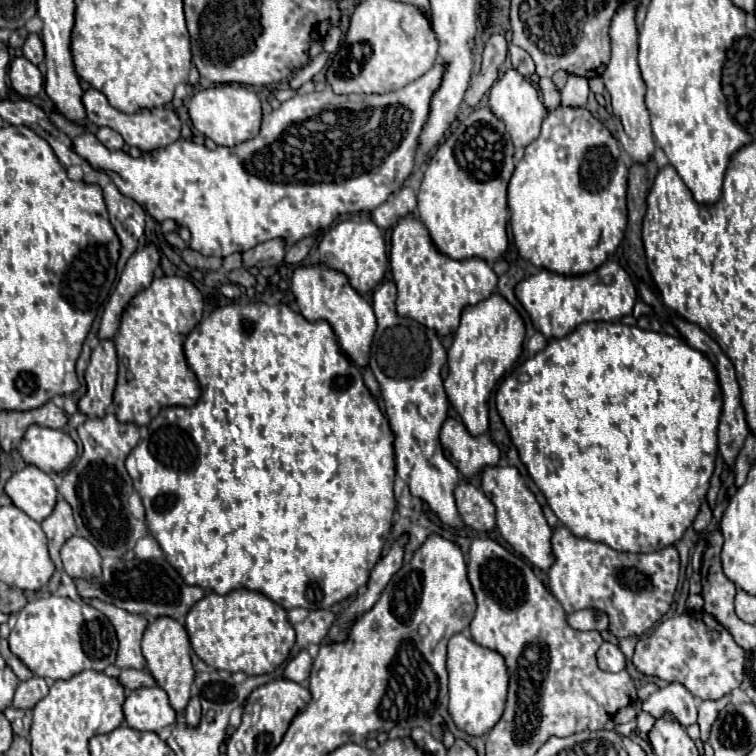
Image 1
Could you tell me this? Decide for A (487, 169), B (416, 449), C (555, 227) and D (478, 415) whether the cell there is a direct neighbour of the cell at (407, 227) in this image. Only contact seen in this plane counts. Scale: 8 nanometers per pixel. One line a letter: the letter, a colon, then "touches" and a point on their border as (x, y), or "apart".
A: touches (444, 253)
B: touches (410, 317)
C: apart
D: touches (471, 305)

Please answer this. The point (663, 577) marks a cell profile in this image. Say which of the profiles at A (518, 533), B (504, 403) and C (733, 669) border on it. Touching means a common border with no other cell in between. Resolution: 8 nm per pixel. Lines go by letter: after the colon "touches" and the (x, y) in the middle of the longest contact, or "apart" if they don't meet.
A: touches (552, 551)
B: touches (612, 547)
C: touches (654, 626)

